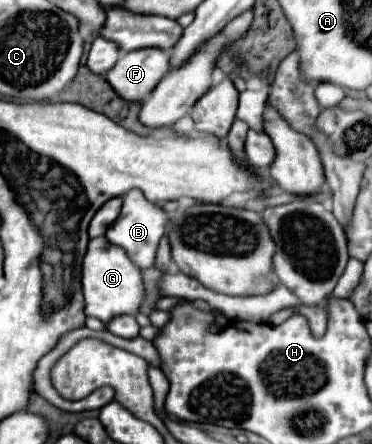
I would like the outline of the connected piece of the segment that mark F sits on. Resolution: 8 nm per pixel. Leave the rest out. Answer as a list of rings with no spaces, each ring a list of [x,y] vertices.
[[[135,49],[131,53],[123,53],[105,79],[123,99],[141,101],[169,73],[169,69],[169,55],[161,49]]]

